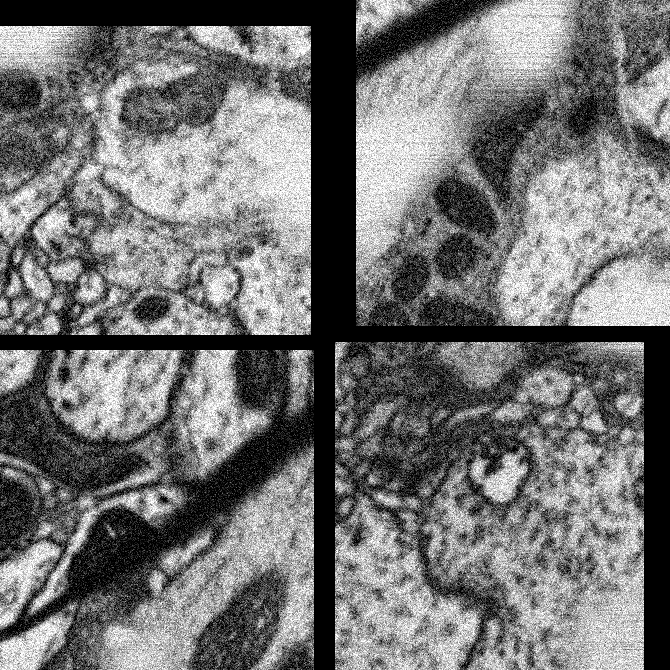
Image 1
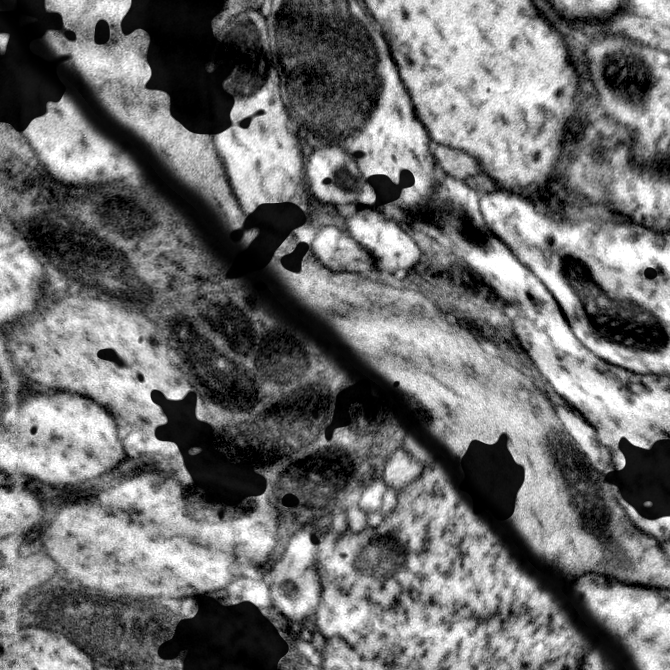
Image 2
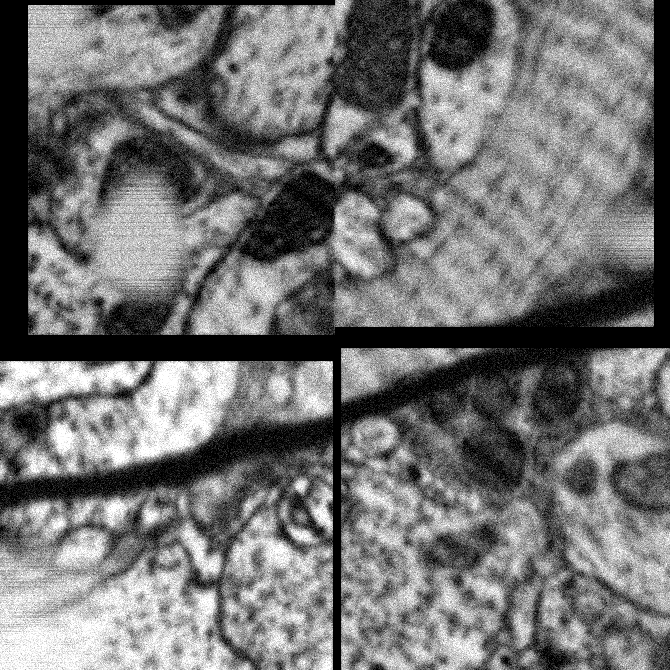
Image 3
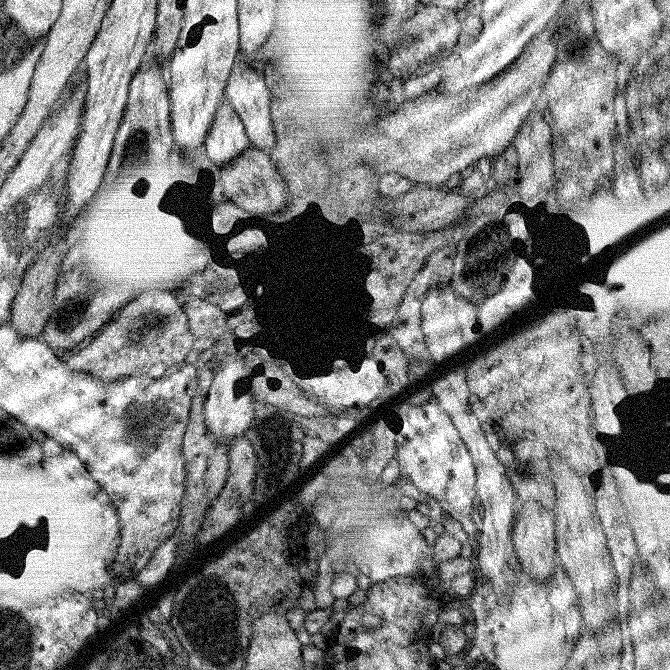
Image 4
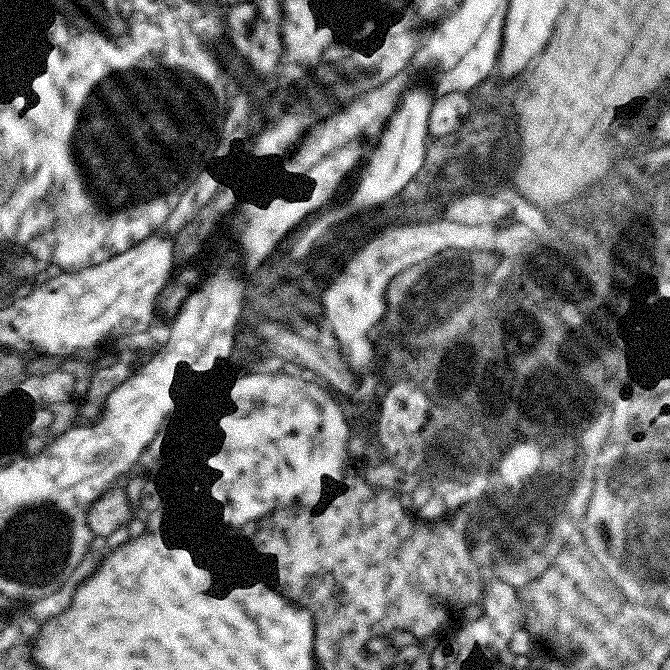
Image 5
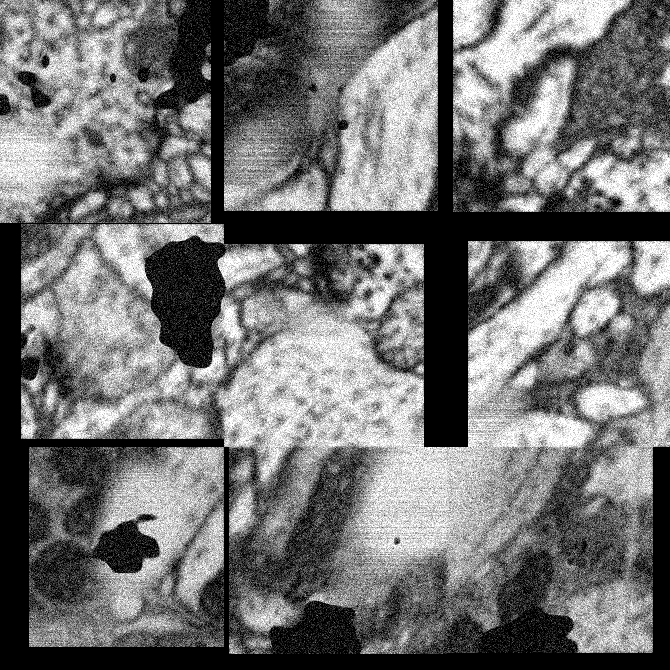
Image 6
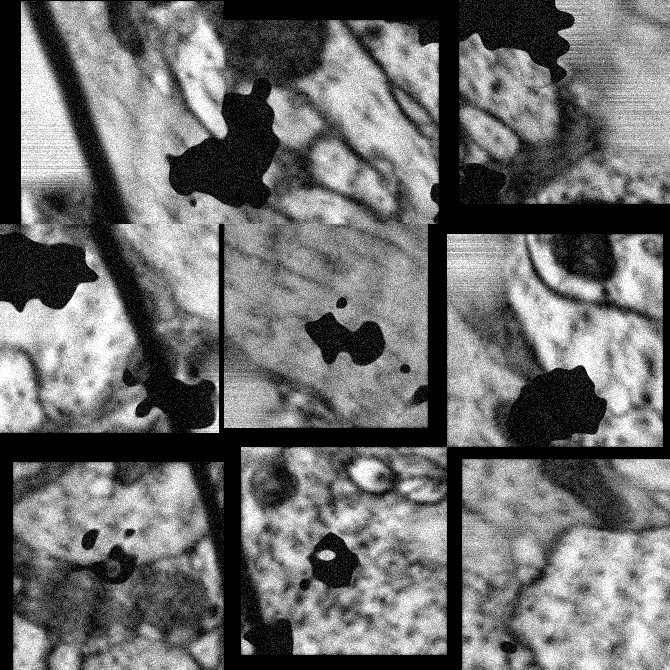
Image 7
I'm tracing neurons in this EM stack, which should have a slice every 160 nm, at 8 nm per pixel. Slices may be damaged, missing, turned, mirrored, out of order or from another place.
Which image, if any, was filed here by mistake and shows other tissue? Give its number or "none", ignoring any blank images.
4

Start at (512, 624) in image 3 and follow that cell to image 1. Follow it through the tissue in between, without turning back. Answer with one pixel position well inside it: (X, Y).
(33, 279)

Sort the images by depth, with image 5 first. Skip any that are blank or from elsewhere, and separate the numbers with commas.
5, 6, 1, 3, 2, 7

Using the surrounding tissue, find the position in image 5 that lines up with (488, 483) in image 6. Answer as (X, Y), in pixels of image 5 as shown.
(580, 117)

